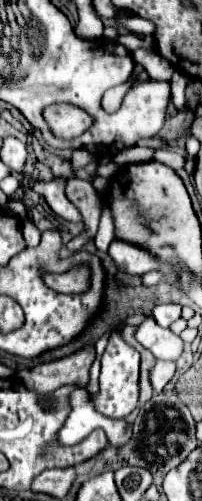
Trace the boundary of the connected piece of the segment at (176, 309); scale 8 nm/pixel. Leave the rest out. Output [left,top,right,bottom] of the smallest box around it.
[152,303,182,327]

